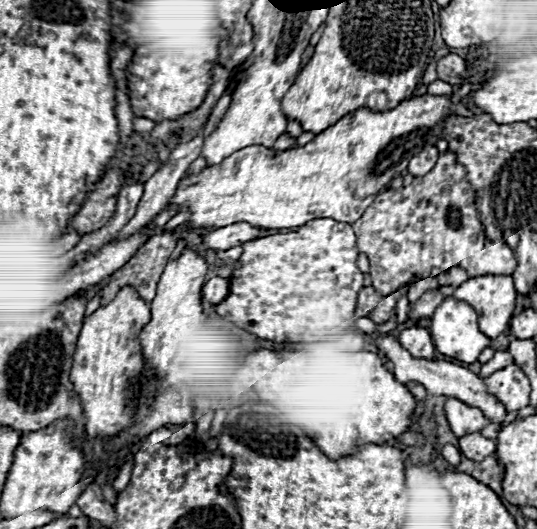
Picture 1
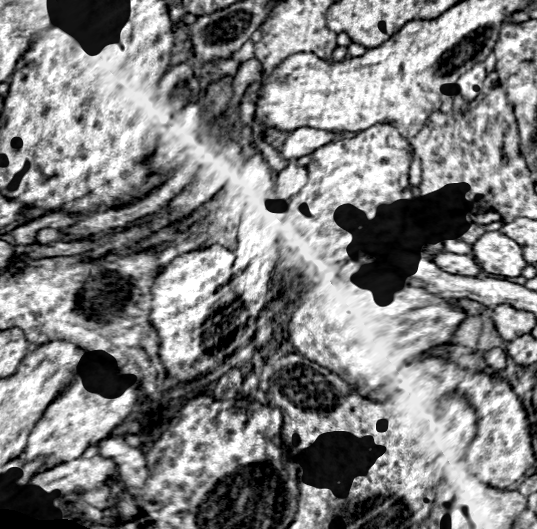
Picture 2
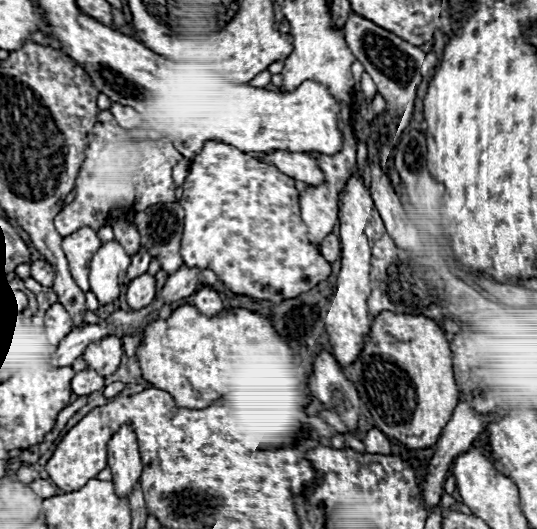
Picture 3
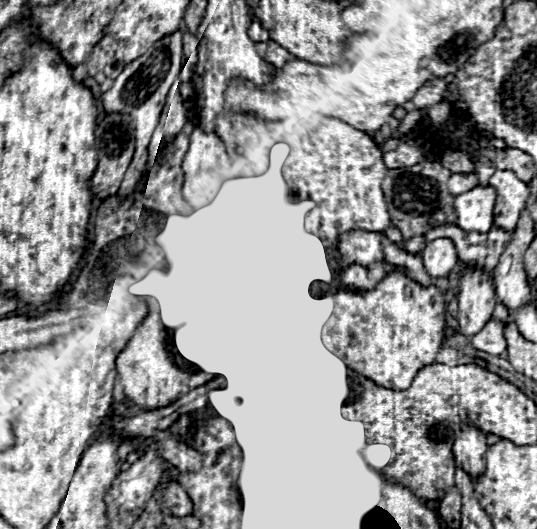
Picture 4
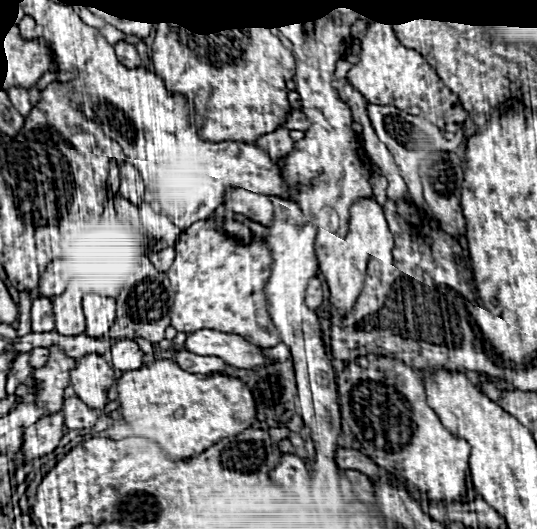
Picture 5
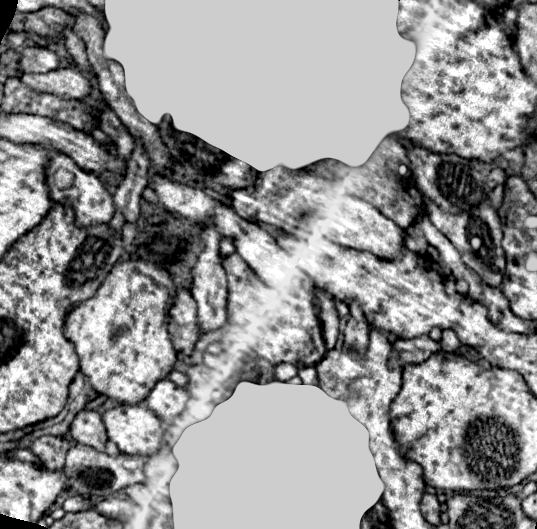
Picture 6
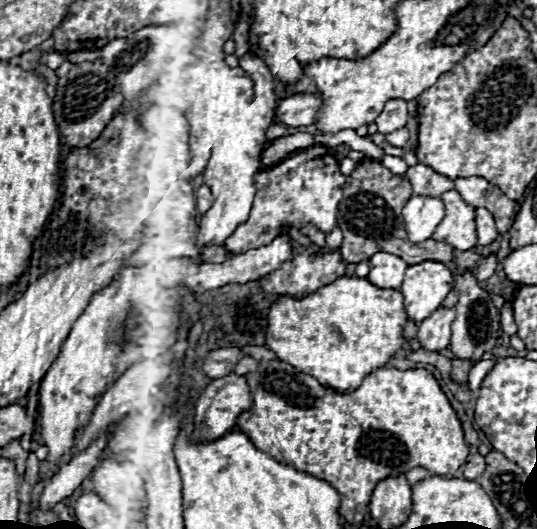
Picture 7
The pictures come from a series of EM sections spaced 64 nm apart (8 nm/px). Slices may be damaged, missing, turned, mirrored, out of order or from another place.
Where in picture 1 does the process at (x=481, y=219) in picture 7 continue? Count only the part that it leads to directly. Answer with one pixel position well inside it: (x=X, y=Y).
(x=529, y=325)

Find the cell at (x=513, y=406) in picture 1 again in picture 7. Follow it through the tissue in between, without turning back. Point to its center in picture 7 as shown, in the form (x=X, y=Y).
(x=487, y=268)

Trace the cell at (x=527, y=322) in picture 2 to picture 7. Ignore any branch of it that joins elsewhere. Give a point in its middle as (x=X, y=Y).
(x=426, y=286)

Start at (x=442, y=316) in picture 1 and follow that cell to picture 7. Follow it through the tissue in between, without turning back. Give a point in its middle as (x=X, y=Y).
(x=423, y=214)

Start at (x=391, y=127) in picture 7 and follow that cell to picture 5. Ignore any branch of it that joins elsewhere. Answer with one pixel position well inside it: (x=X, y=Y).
(x=130, y=186)

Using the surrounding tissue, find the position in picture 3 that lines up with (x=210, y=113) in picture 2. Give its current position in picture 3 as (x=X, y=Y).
(x=388, y=182)

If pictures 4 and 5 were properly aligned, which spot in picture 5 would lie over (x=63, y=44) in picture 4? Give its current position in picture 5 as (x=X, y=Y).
(x=493, y=86)

